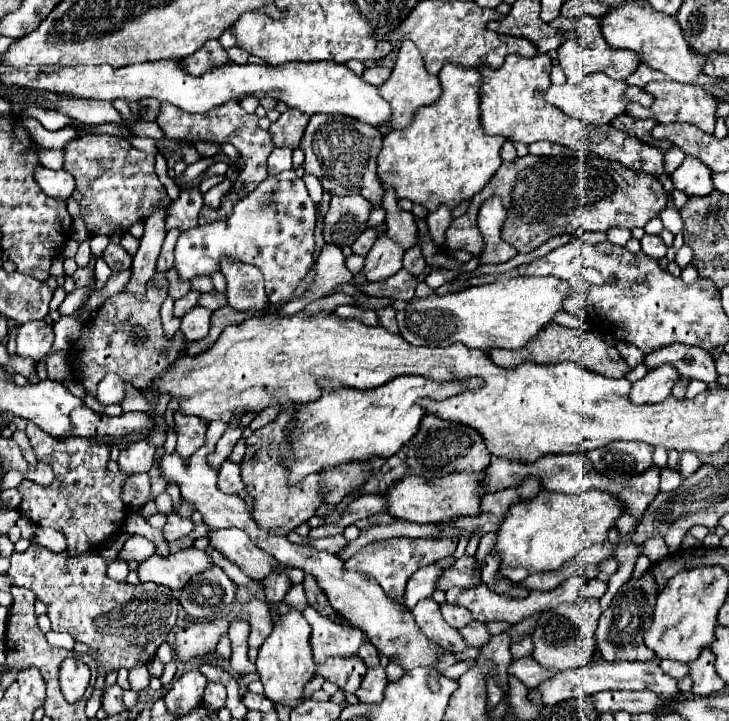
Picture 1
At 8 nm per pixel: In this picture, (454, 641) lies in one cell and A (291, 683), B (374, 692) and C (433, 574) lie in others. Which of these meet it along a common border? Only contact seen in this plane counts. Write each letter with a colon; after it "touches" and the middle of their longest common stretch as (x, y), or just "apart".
A: apart
B: apart
C: touches (418, 601)

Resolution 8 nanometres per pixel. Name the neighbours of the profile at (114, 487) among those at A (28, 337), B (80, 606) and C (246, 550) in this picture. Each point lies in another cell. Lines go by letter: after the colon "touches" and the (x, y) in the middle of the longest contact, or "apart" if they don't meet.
A: apart
B: touches (80, 552)
C: apart

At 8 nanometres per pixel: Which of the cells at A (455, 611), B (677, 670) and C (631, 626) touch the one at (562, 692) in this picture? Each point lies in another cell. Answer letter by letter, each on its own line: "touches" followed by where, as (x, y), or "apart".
A: apart
B: touches (664, 671)
C: touches (631, 660)

